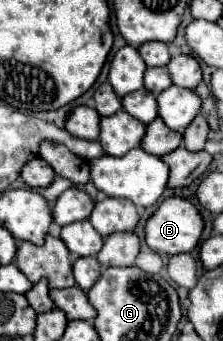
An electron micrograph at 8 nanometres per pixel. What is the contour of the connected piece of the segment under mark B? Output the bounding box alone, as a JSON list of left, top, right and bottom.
[145,196,203,254]

